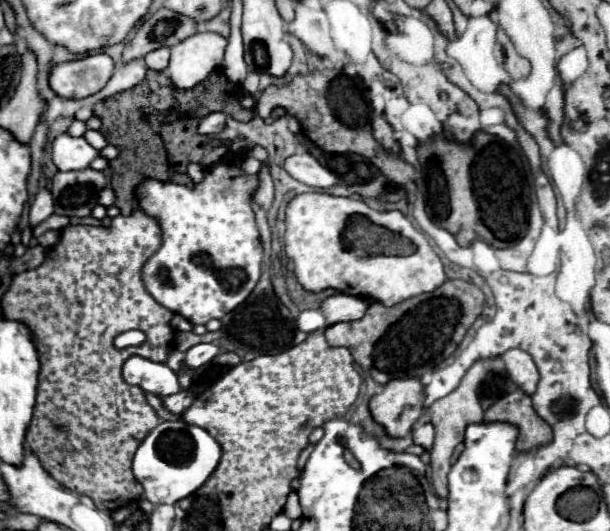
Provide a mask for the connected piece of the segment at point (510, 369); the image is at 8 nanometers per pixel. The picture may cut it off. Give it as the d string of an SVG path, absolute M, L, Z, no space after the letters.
M509 349L501 357L505 361L505 369L509 377L517 383L517 387L533 395L537 389L537 381L539 381L539 371L535 367L533 357L523 349Z

